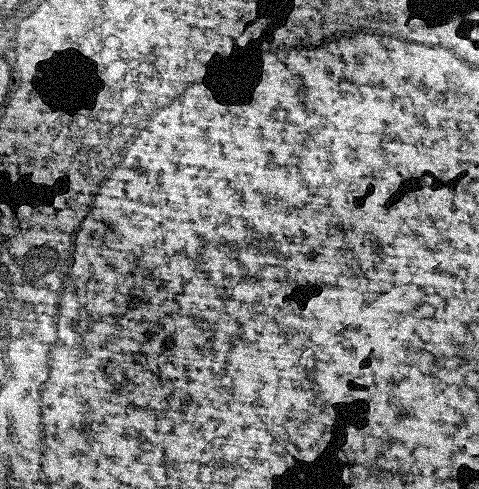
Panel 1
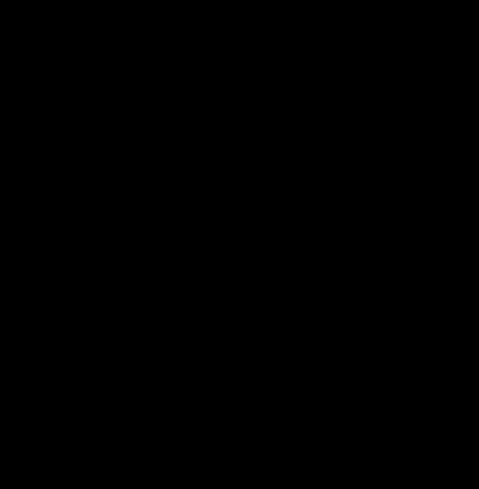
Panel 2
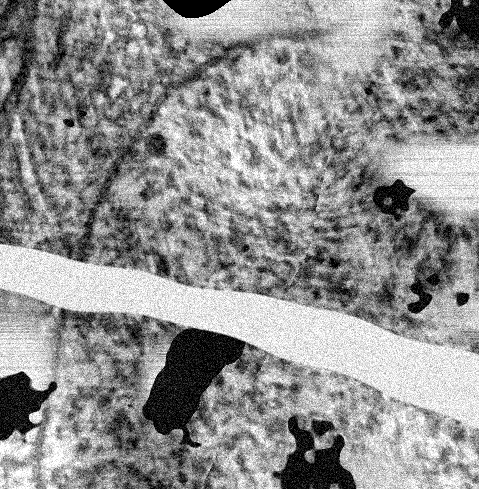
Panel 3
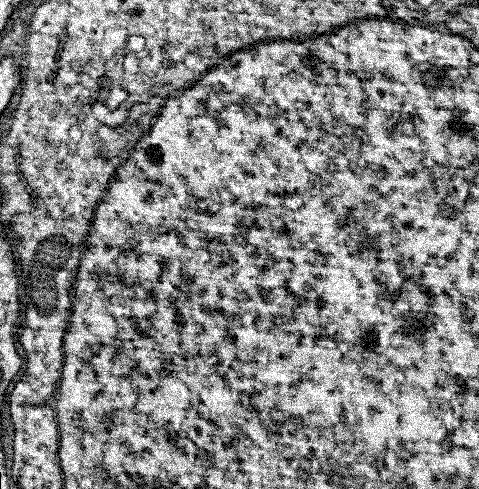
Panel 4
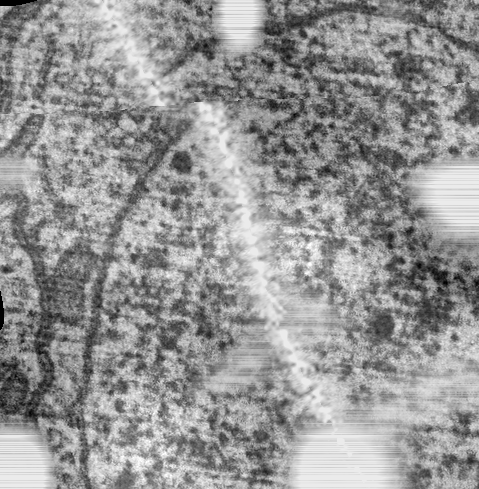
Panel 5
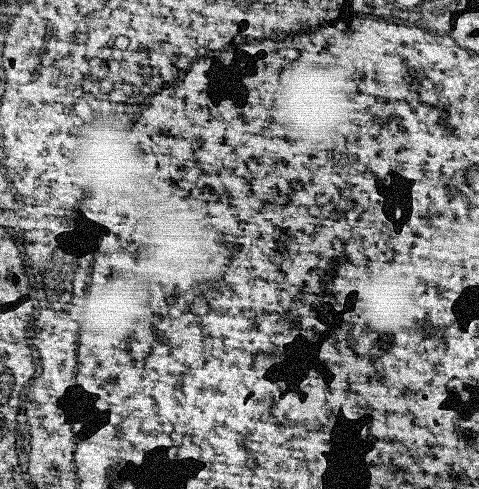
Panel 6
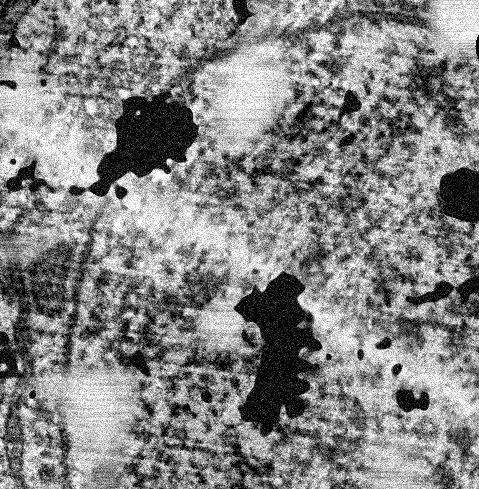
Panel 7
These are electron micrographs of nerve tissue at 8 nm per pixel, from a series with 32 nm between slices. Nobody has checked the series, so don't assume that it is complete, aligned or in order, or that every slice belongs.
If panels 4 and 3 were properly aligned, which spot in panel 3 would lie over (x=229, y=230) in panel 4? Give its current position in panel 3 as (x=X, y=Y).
(x=226, y=234)

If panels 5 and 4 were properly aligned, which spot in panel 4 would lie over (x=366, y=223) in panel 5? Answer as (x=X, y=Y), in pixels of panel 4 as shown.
(x=352, y=237)

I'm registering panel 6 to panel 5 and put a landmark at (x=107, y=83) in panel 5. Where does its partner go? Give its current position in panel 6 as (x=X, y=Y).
(x=103, y=68)

